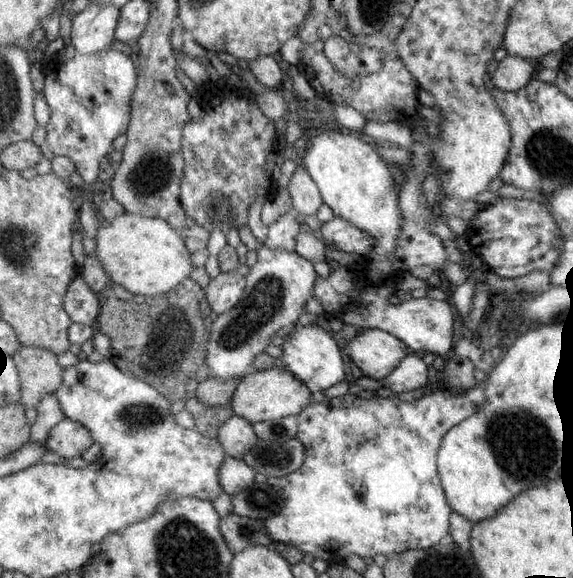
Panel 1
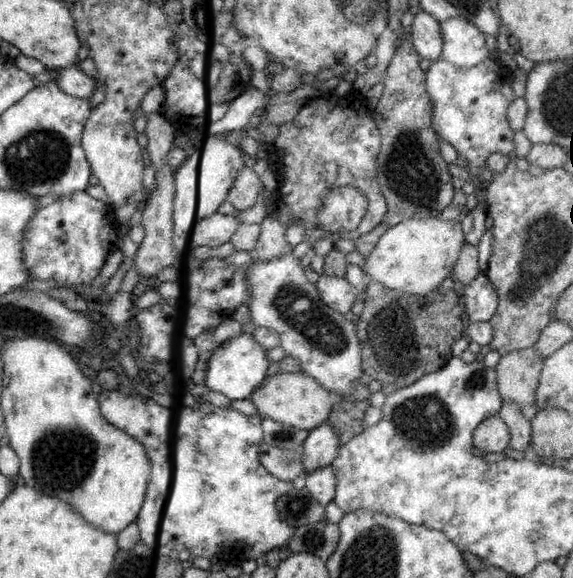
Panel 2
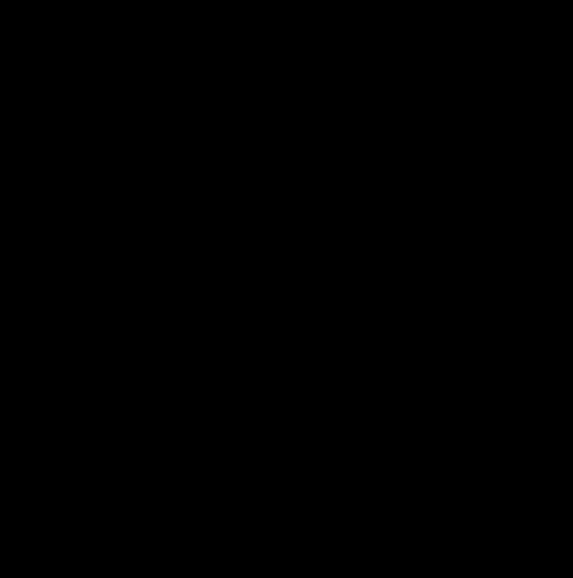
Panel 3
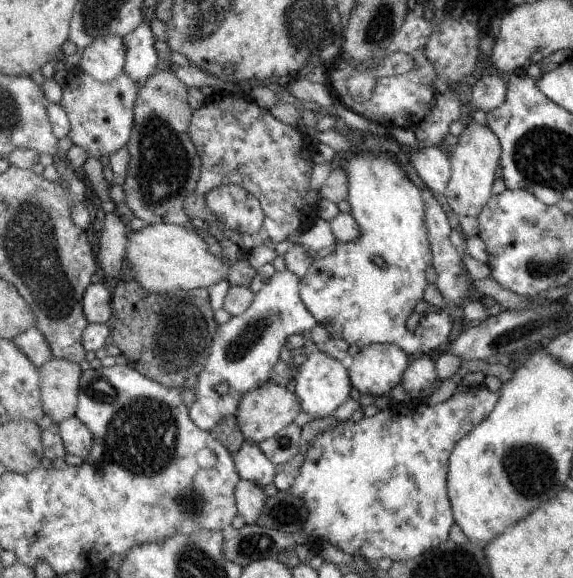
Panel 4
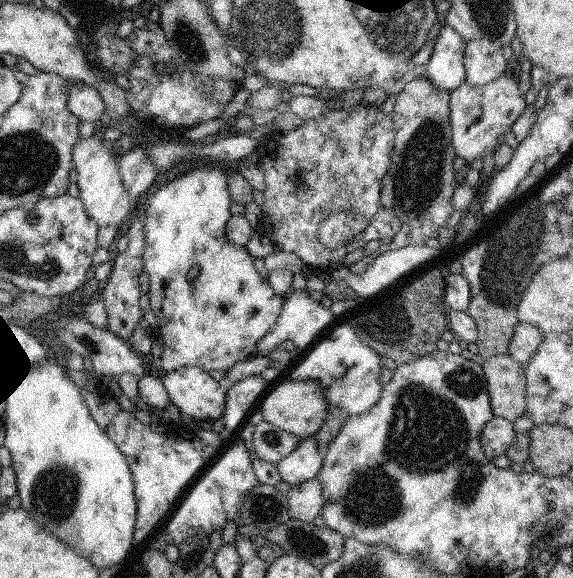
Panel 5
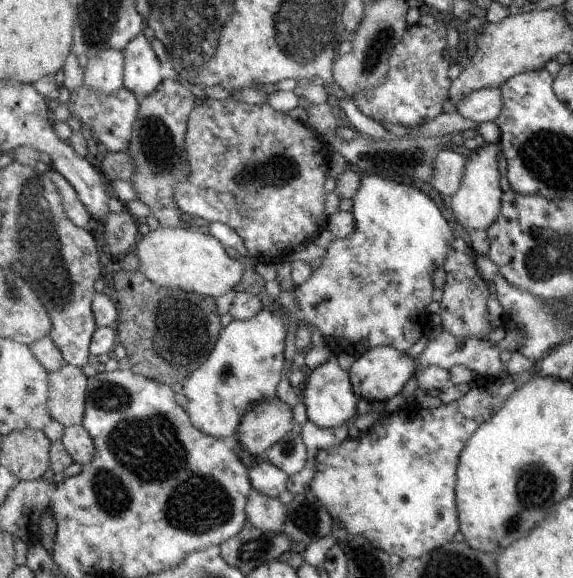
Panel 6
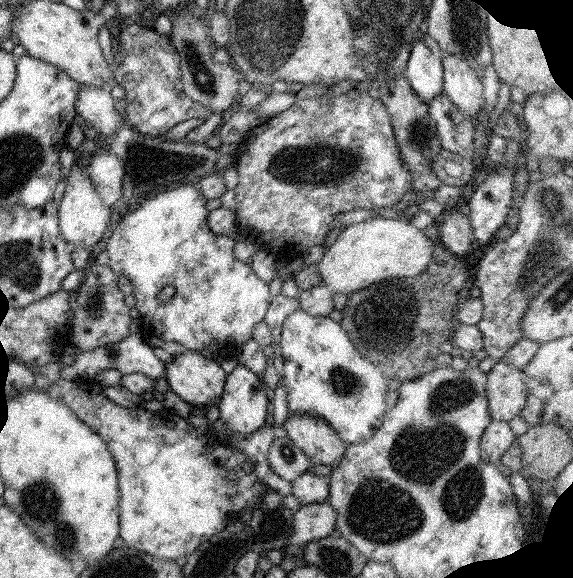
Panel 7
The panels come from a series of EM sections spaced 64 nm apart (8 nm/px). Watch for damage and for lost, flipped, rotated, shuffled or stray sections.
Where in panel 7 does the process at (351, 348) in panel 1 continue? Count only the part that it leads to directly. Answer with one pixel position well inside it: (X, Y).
(198, 381)

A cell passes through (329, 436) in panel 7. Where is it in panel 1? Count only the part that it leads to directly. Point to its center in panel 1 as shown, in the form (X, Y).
(266, 395)

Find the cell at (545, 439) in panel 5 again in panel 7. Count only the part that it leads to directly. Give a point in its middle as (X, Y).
(545, 449)

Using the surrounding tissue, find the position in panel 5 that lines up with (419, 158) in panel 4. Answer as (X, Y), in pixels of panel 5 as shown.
(158, 158)

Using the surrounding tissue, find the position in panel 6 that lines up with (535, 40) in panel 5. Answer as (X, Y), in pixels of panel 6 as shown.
(53, 45)

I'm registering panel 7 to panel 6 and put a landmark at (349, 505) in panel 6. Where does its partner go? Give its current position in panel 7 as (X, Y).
(234, 505)

